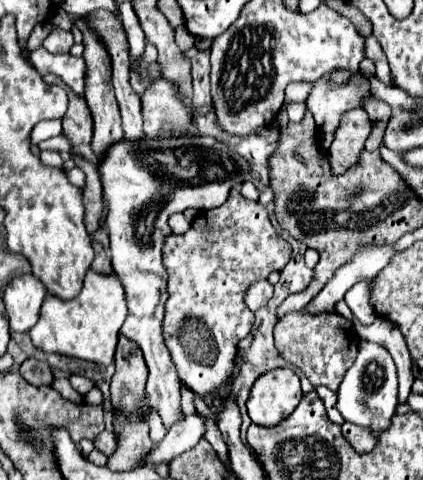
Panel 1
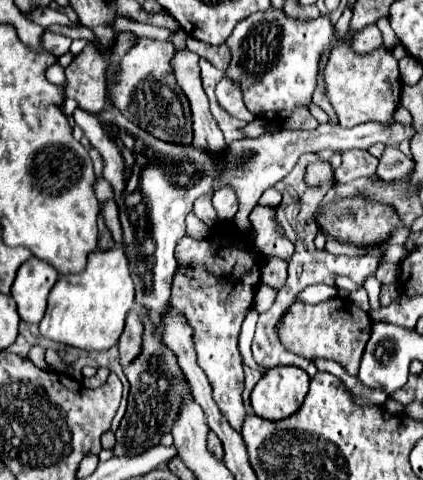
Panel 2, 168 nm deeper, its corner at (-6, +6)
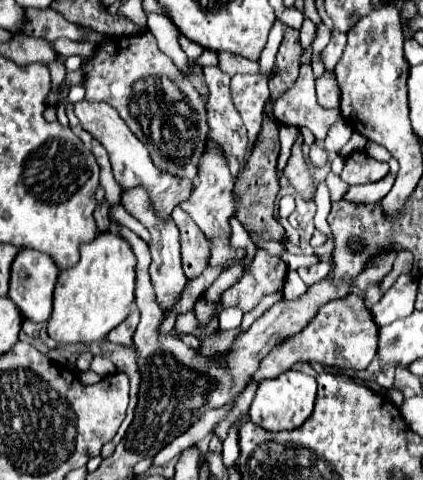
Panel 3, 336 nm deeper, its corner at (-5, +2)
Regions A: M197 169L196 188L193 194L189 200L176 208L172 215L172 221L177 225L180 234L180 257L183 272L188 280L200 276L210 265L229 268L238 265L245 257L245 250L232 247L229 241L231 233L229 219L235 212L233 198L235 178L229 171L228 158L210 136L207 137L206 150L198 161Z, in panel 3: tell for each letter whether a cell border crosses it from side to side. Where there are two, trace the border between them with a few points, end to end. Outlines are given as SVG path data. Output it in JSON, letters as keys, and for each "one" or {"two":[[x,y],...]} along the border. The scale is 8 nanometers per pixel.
{"A":{"two":[[179,207],[192,219],[209,241],[208,262],[210,264]]}}

